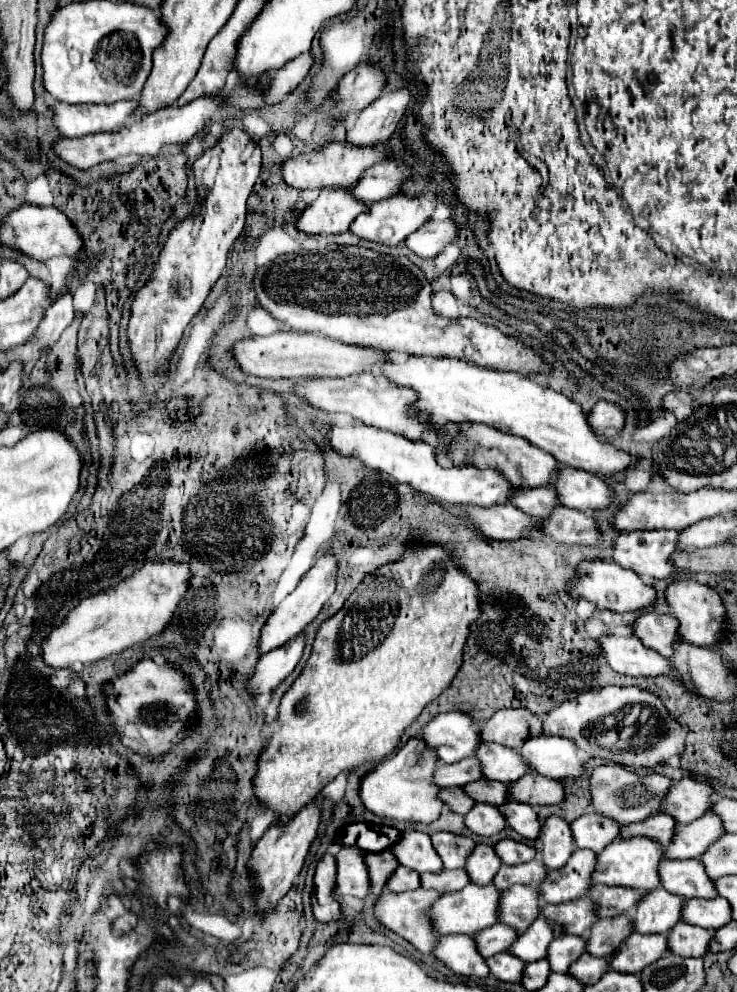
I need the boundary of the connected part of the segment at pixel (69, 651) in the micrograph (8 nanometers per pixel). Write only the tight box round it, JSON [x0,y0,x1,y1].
[43,562,189,668]

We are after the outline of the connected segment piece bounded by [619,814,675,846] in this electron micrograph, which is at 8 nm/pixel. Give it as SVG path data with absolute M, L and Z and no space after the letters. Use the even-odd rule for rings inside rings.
M651 814L651 818L631 824L631 826L621 826L619 836L621 838L631 838L631 836L645 836L651 838L663 846L667 846L673 838L673 828L675 820L669 818L667 814Z

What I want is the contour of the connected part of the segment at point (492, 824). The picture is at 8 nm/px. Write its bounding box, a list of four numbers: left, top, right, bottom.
[465,802,505,836]

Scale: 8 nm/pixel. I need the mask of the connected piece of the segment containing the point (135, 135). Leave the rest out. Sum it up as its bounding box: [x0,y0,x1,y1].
[53,98,219,170]

